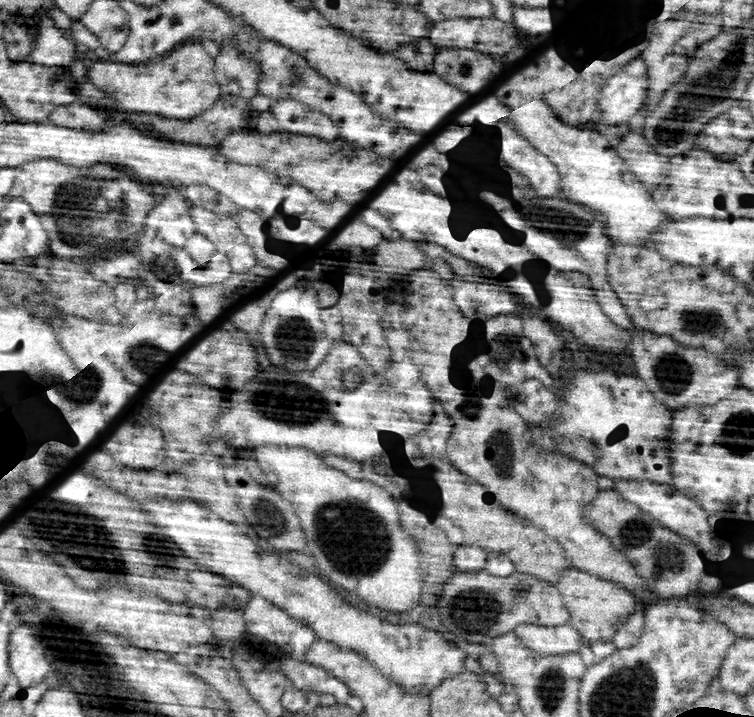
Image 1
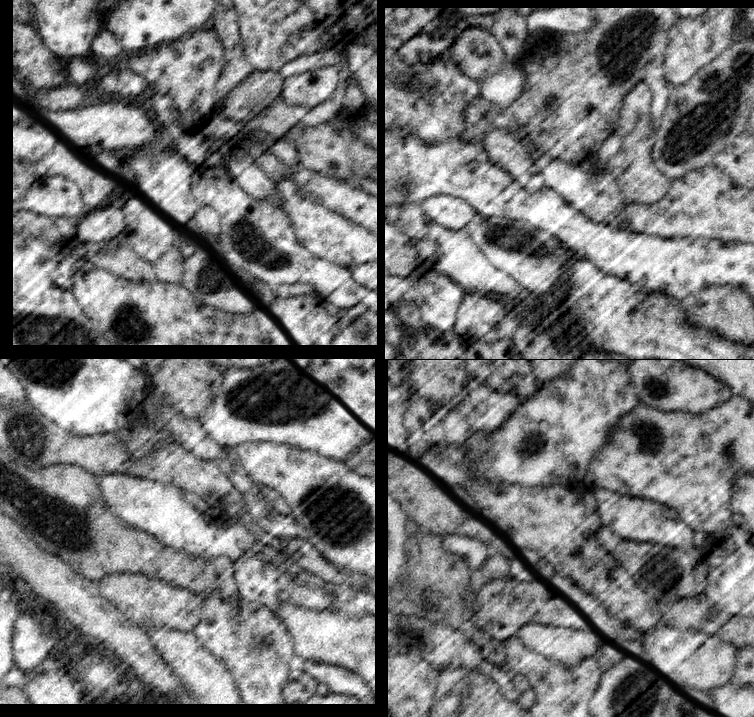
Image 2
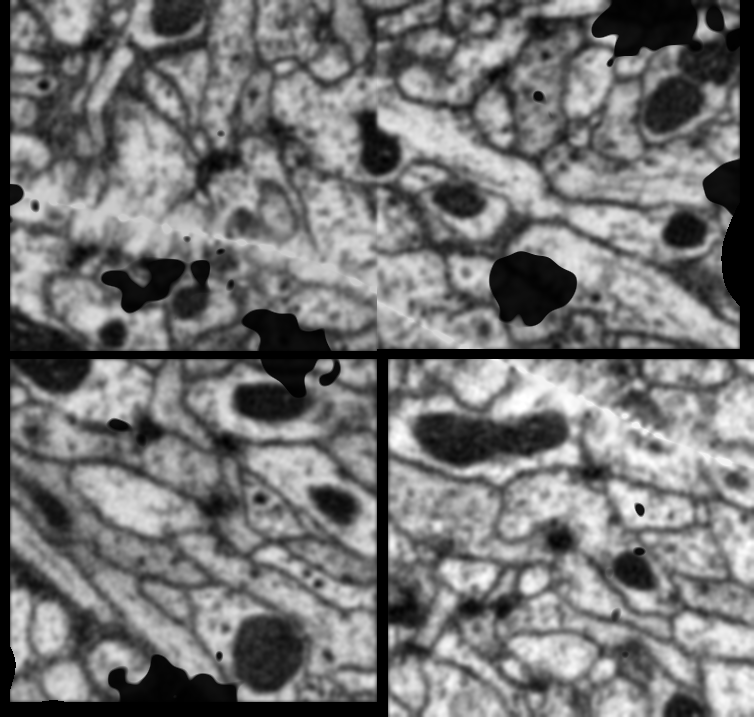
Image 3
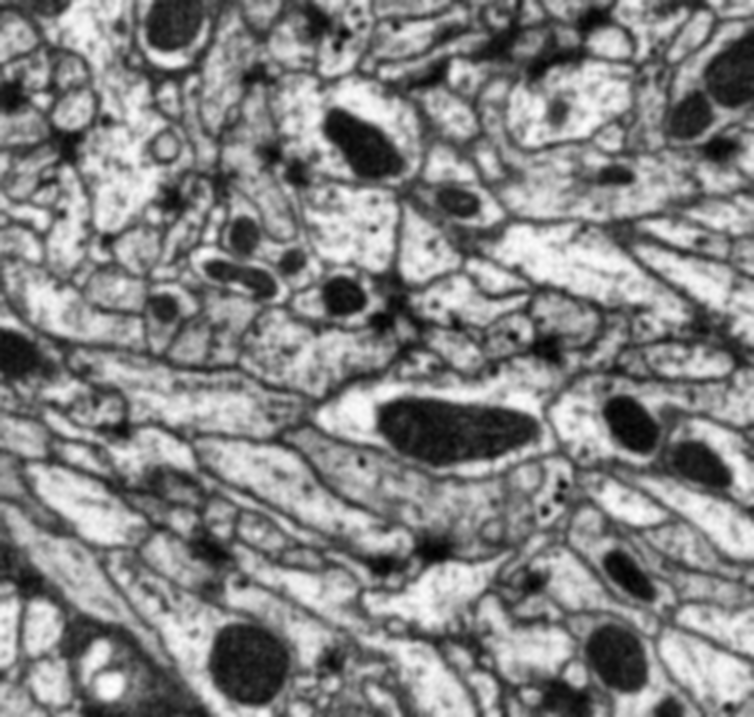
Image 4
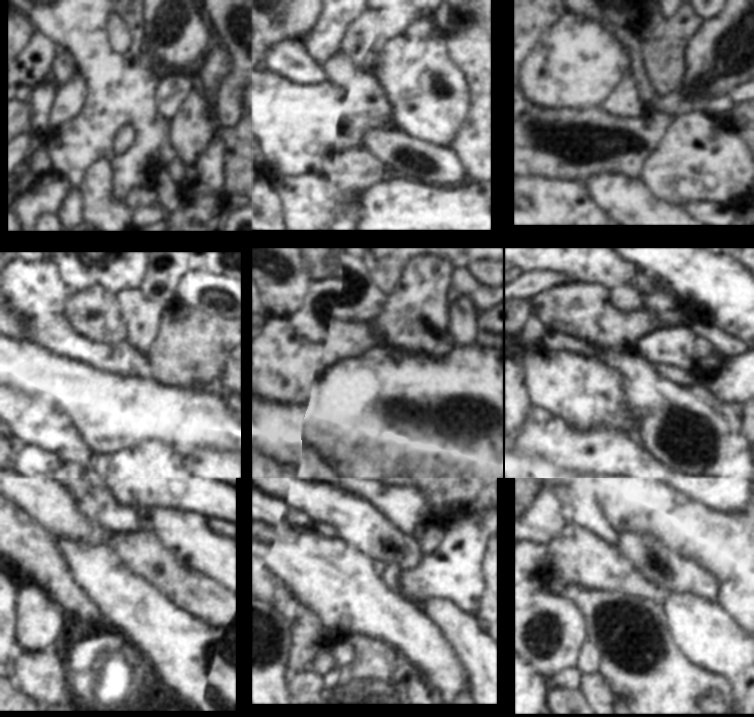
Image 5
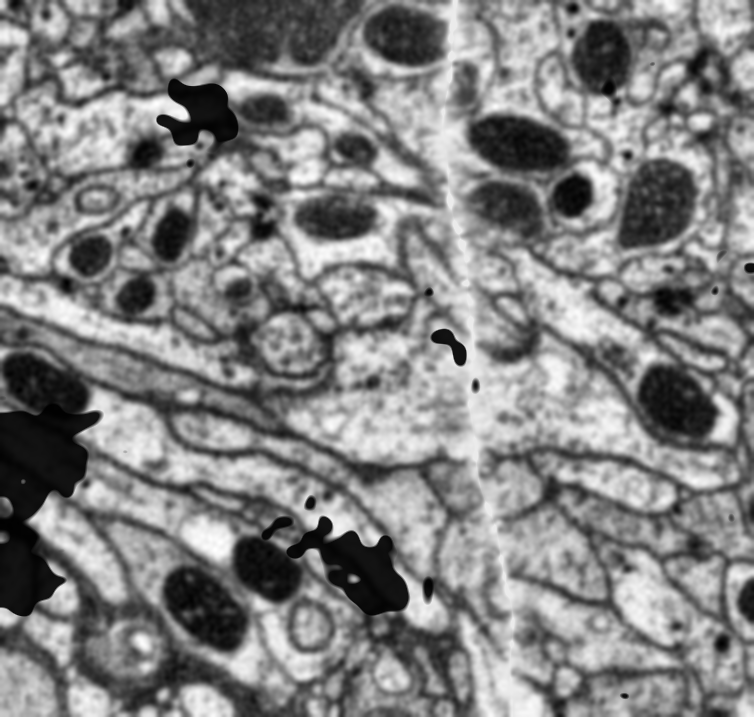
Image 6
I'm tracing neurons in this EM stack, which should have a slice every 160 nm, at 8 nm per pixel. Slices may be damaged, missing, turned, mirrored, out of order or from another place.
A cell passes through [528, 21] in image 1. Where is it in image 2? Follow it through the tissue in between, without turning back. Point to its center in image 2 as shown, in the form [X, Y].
[577, 17]

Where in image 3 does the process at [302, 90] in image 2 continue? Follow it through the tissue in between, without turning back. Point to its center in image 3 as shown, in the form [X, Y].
[333, 63]

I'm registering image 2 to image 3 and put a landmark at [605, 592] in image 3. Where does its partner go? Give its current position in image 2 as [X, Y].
[590, 603]

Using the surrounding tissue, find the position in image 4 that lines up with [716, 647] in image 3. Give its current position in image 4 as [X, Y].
[700, 646]

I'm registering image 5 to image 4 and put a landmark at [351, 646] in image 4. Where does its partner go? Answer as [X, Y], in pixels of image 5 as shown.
[356, 622]

